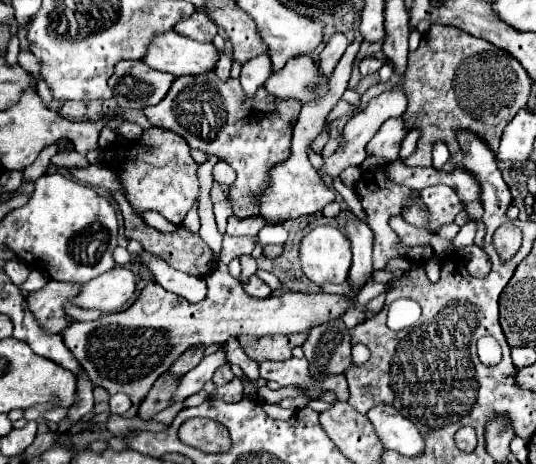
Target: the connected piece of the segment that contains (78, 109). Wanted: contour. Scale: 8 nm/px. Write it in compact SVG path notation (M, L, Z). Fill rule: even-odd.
M65 101L59 107L59 113L75 117L75 119L81 119L81 117L85 117L85 103L83 101Z

